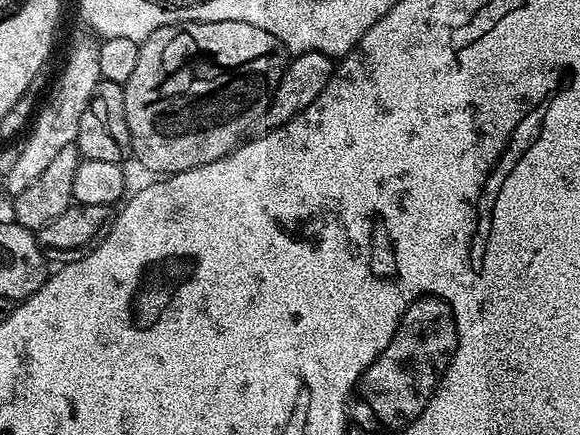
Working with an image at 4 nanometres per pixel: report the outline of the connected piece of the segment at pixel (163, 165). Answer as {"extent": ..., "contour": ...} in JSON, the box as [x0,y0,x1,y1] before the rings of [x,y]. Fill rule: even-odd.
{"extent":[122,21,289,177],"contour":[[[210,21],[209,23],[175,23],[166,25],[154,33],[150,33],[148,39],[140,43],[138,62],[130,81],[122,84],[124,88],[124,104],[126,105],[126,125],[130,129],[130,141],[132,142],[131,154],[148,171],[157,171],[160,177],[176,175],[186,169],[198,169],[210,161],[218,161],[224,155],[230,154],[235,147],[240,146],[245,138],[244,130],[251,123],[255,124],[260,116],[268,108],[268,103],[276,94],[276,86],[284,76],[284,68],[288,65],[289,56],[284,46],[276,40],[266,29],[258,29],[258,25],[250,25],[246,21]]]}

